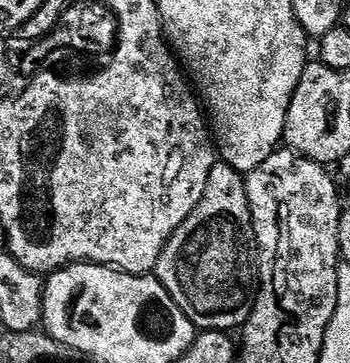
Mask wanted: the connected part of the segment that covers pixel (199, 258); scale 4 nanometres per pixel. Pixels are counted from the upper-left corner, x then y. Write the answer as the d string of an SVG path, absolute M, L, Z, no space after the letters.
M218 161L207 177L207 189L199 205L179 225L157 262L155 277L171 293L175 305L187 313L194 327L201 331L232 332L233 327L244 328L253 306L257 303L258 288L255 286L255 236L253 218L249 208L249 198L245 192L245 179L242 172L236 171L224 161Z

